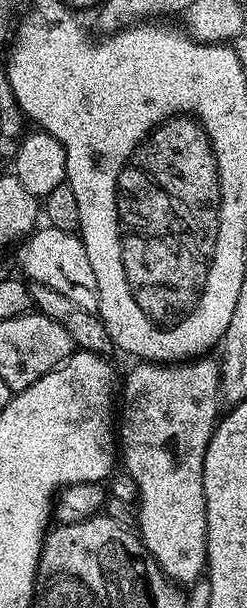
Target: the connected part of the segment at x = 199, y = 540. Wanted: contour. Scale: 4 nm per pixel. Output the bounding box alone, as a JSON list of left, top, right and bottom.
[118,356,222,584]

